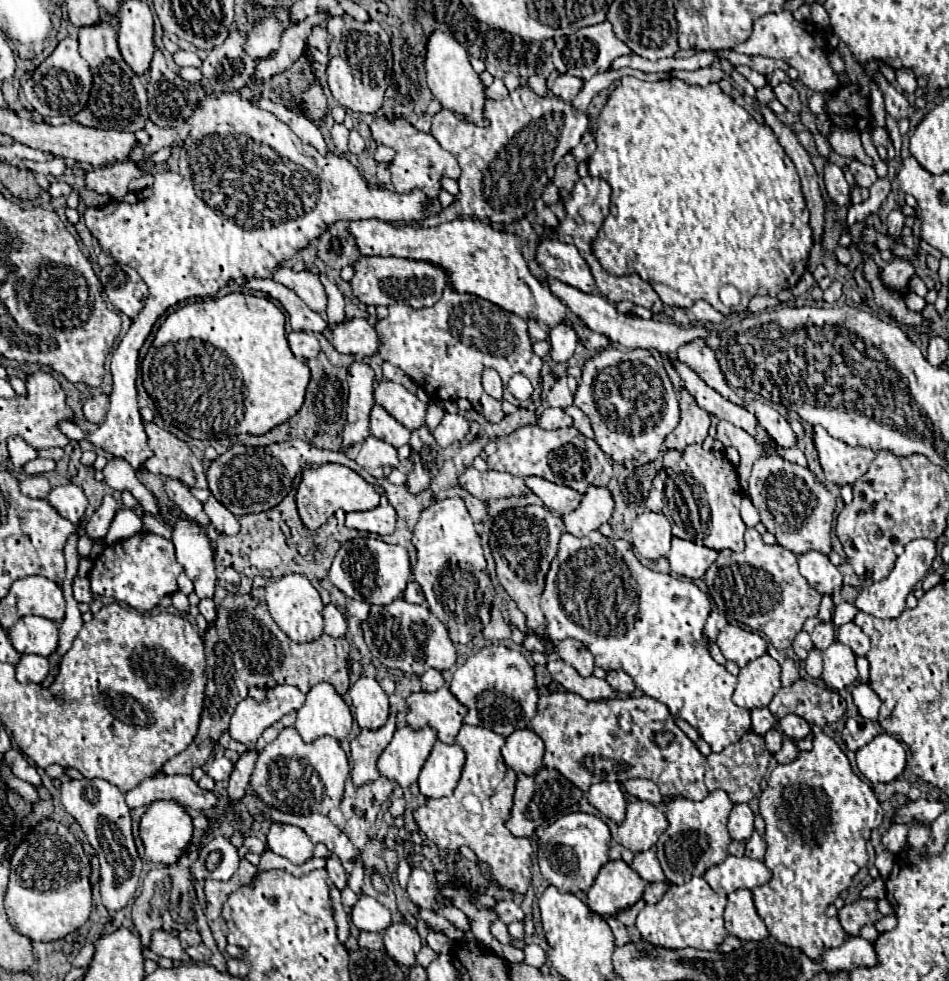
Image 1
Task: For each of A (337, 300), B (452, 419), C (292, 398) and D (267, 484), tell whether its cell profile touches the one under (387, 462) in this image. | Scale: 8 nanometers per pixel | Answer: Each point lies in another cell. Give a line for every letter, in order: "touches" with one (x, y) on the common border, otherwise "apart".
A: apart
B: apart
C: apart
D: touches (363, 468)

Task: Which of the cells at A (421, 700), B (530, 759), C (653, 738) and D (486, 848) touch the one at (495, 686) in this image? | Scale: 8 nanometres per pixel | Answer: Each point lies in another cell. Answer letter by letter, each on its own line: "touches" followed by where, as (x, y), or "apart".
A: touches (459, 702)
B: touches (517, 730)
C: touches (536, 712)
D: touches (486, 728)

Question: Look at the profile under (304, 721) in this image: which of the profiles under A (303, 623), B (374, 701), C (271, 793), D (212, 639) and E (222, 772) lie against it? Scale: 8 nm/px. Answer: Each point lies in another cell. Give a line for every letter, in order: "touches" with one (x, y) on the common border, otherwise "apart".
A: apart
B: touches (351, 710)
C: touches (316, 738)
D: touches (331, 684)
E: apart

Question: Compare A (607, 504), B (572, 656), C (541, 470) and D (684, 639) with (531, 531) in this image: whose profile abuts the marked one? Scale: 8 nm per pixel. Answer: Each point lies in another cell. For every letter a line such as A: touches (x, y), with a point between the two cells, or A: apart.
A: touches (562, 523)
B: touches (555, 648)
C: apart
D: touches (543, 591)

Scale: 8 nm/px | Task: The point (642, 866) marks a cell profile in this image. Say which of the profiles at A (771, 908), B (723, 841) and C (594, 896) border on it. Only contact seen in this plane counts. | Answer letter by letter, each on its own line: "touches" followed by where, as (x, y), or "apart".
A: apart
B: touches (660, 864)
C: touches (638, 874)

